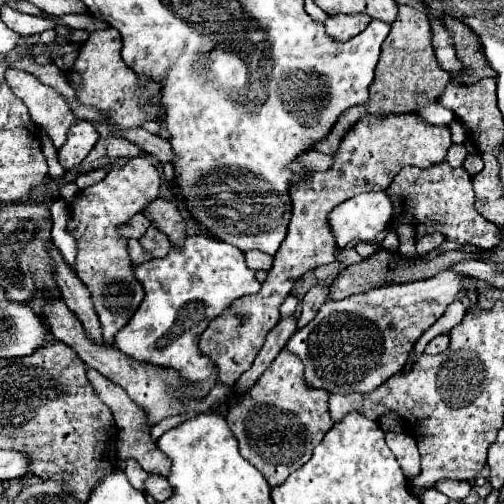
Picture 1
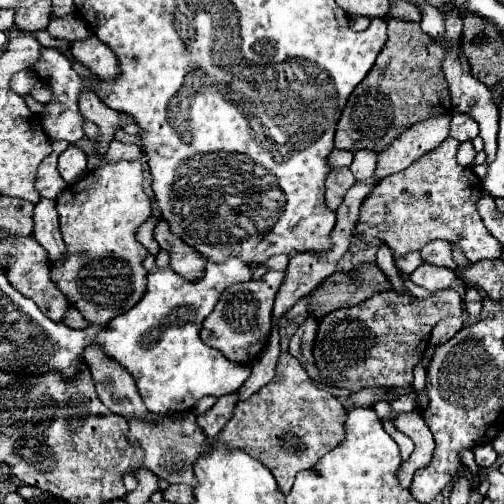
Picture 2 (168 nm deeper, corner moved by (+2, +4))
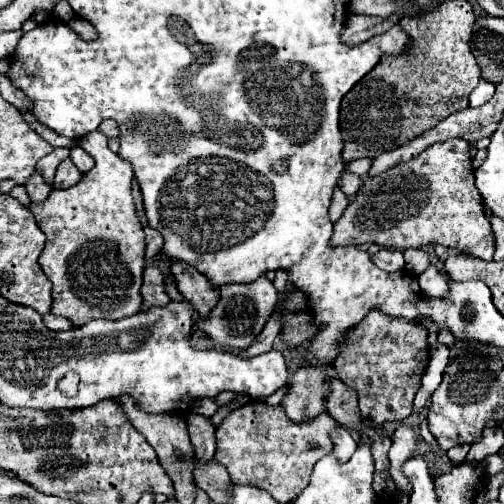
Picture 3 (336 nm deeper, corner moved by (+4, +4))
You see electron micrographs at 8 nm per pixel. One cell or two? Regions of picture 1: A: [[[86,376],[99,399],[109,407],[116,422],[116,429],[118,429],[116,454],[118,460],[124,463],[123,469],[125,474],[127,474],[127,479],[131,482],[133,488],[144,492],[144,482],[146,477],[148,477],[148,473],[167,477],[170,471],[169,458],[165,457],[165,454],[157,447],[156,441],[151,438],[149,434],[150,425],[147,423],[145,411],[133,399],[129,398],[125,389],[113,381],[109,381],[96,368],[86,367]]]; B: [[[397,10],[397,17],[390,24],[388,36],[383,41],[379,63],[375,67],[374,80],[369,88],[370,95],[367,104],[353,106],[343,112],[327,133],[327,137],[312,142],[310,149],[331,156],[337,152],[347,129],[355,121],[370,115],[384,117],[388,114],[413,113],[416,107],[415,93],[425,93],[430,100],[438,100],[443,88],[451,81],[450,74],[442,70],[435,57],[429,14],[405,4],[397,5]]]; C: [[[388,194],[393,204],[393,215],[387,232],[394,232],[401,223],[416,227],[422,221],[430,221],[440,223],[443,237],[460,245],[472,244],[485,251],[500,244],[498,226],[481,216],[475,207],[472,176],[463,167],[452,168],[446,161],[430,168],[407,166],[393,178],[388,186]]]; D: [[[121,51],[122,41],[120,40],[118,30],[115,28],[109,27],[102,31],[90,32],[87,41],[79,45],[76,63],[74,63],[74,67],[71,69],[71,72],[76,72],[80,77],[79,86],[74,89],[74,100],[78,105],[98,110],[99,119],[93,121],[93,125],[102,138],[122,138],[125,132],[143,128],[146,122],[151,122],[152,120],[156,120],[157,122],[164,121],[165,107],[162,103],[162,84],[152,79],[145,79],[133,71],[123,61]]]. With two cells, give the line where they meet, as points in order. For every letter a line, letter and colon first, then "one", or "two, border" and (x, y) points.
A: two, border (124, 463), (132, 457), (147, 473)
B: one
C: one
D: one

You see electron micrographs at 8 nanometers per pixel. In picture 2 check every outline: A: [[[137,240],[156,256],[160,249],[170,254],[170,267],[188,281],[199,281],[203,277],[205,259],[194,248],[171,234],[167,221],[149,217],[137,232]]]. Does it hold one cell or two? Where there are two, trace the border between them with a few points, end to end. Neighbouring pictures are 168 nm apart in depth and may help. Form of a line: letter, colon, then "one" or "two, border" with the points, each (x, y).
A: two, border (158, 220), (153, 230), (153, 236), (160, 248)

